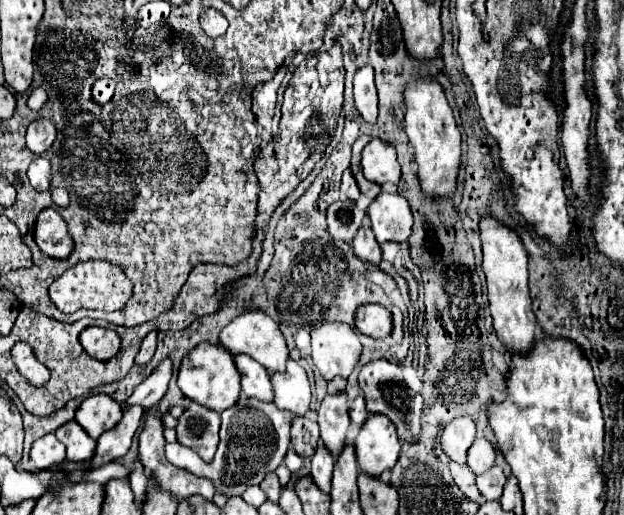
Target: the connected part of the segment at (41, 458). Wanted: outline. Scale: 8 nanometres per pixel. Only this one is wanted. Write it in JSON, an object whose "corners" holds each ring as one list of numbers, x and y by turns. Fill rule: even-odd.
{"corners":[[53,433,43,435,31,447,31,461,35,469,49,469,53,465,61,465,63,459,65,459,65,445,61,445,61,441,57,441]]}

